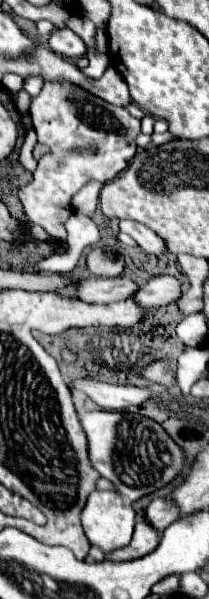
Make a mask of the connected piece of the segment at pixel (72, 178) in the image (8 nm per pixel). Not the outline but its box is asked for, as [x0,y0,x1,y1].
[19,83,141,241]

